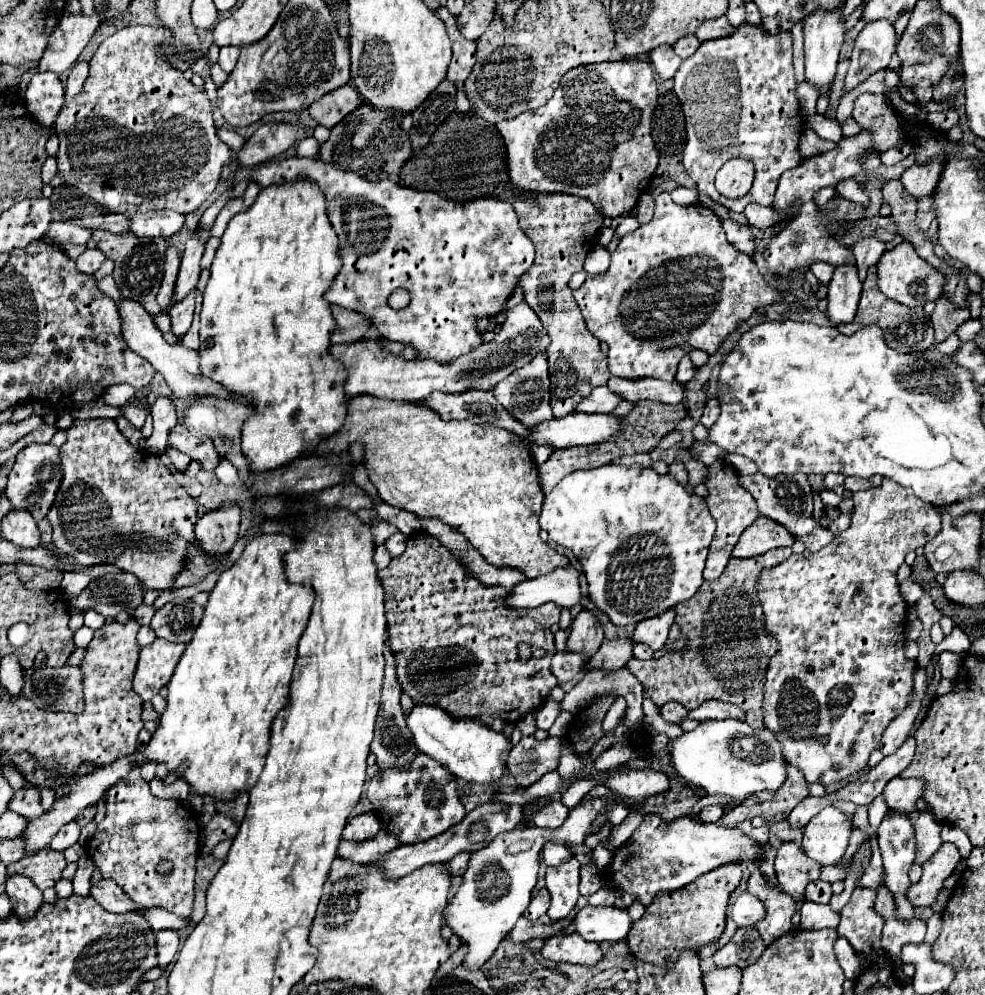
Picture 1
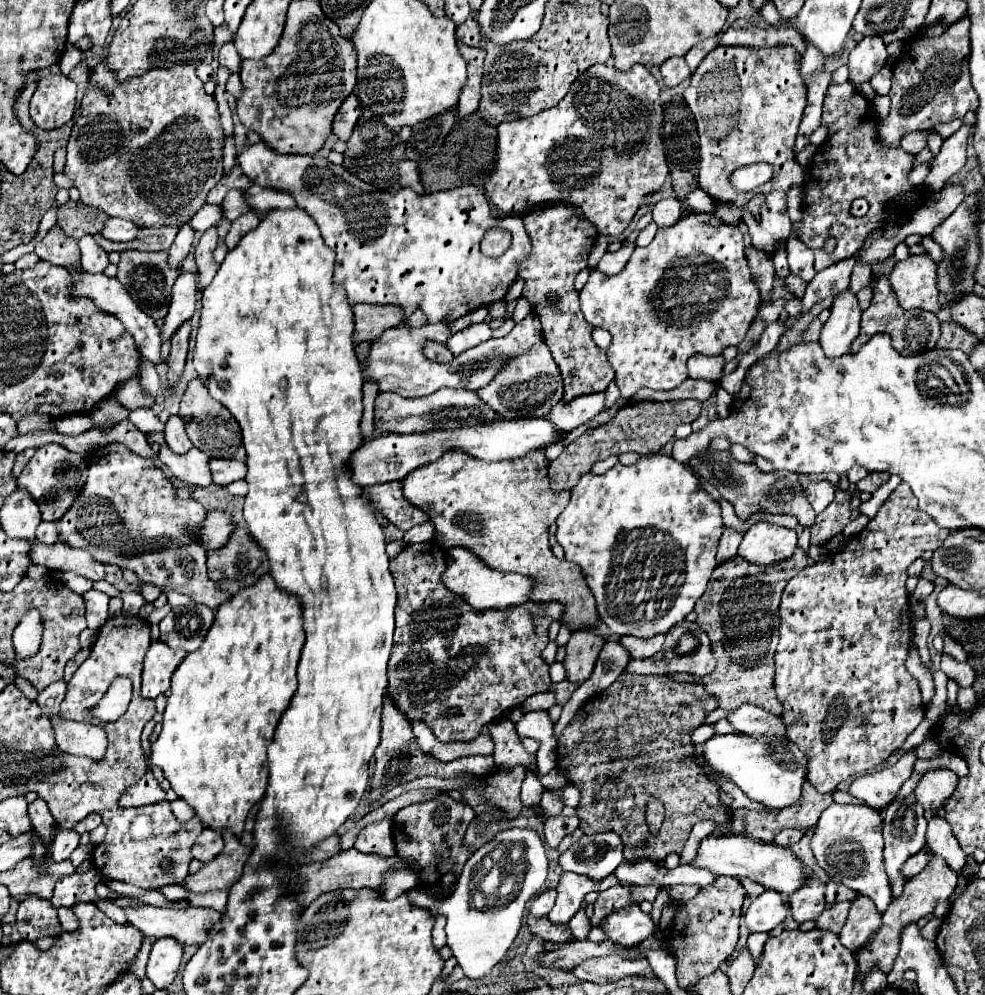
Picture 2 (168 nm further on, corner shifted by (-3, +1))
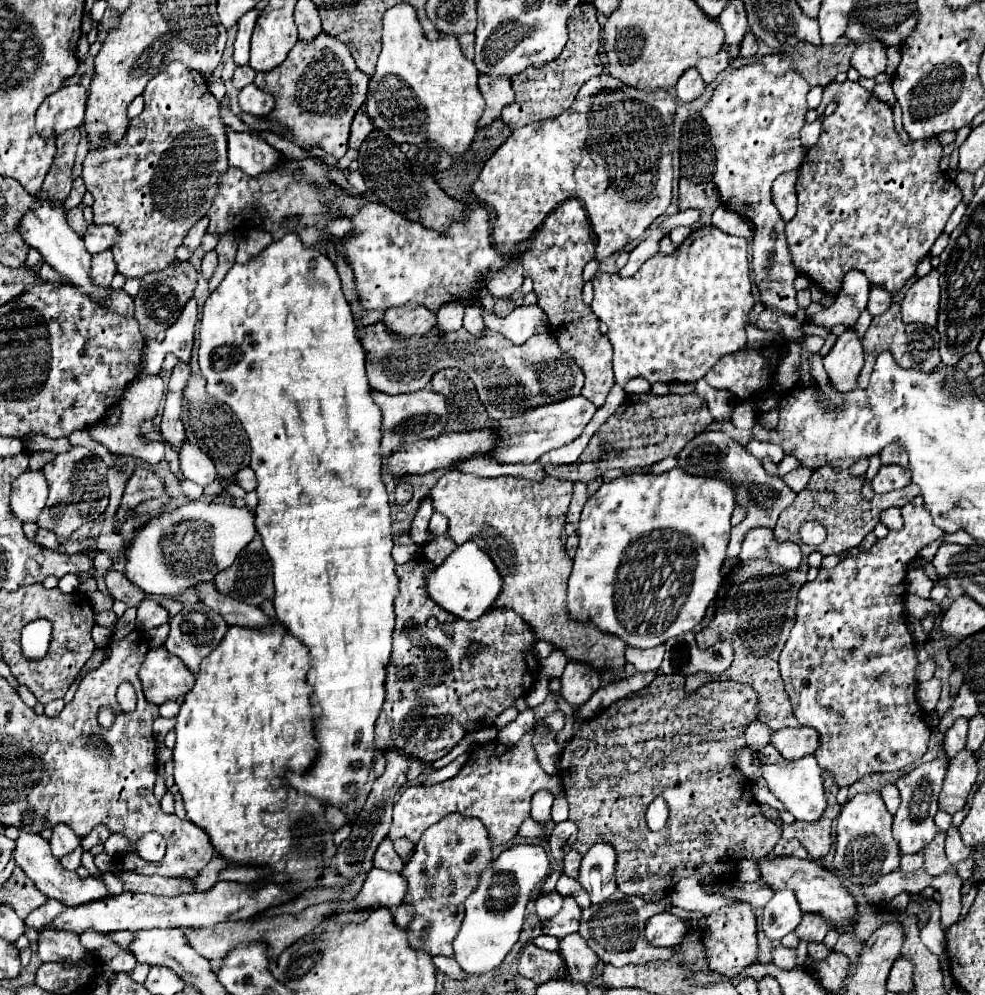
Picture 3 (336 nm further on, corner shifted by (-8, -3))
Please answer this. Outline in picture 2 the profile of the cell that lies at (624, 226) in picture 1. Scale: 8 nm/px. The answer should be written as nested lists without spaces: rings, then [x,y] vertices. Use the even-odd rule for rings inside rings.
[[[652,221],[646,229],[642,229],[640,233],[638,233],[638,239],[636,239],[636,245],[640,245],[640,247],[644,247],[644,245],[648,245],[652,239],[654,239],[654,235],[656,235],[656,229],[658,229],[658,225]]]

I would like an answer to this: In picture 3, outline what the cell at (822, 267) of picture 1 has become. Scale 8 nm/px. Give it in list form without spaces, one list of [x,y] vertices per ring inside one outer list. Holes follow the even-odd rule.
[[[831,81],[823,89],[823,101],[817,107],[817,113],[821,115],[821,135],[819,141],[807,149],[801,161],[795,185],[799,191],[799,209],[797,215],[785,225],[791,263],[799,273],[809,277],[829,295],[839,293],[843,275],[849,269],[867,273],[871,287],[883,287],[891,295],[897,295],[901,287],[917,275],[917,263],[929,255],[933,243],[943,233],[947,219],[963,199],[955,181],[939,169],[943,145],[937,137],[907,143],[901,141],[895,131],[893,109],[853,81]],[[837,95],[839,107],[833,115],[825,115],[827,103]]]

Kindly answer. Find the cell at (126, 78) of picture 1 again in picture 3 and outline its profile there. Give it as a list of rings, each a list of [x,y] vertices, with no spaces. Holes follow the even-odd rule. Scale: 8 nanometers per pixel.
[[[175,61],[147,83],[143,97],[145,109],[131,121],[127,135],[119,143],[91,149],[83,163],[85,187],[95,197],[93,221],[97,225],[113,225],[119,231],[119,239],[111,247],[117,271],[137,279],[147,273],[163,271],[179,261],[175,249],[181,247],[191,225],[207,215],[219,189],[219,181],[229,167],[225,125],[219,117],[217,99],[211,95],[201,73],[189,71],[183,63]]]

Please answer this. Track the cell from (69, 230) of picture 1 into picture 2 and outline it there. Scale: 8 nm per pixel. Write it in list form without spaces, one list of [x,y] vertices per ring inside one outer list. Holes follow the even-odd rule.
[[[84,235],[80,239],[80,251],[82,251],[82,265],[86,273],[102,273],[108,265],[108,253],[96,245],[92,235]]]

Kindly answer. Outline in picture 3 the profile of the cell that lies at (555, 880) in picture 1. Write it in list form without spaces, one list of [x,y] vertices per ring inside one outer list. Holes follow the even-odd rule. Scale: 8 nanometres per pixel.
[[[565,897],[565,903],[563,903],[561,911],[555,917],[545,919],[543,925],[541,925],[541,931],[543,931],[543,935],[563,939],[571,933],[577,933],[579,919],[581,919],[581,907],[577,905],[575,897]]]

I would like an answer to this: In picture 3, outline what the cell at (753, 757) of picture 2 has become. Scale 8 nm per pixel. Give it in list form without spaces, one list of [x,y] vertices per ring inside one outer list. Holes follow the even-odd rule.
[[[813,755],[797,759],[797,761],[789,761],[789,765],[763,767],[763,779],[767,781],[769,789],[777,795],[777,799],[781,799],[787,805],[787,811],[793,817],[797,817],[797,821],[815,823],[817,819],[821,819],[823,811],[827,809],[827,797],[825,797],[821,769]]]

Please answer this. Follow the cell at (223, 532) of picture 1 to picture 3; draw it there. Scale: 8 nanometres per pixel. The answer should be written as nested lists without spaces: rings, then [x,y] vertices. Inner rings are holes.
[[[241,555],[229,569],[221,571],[215,577],[215,587],[223,595],[229,595],[229,597],[239,599],[243,603],[261,607],[263,601],[273,599],[273,595],[275,595],[275,589],[273,589],[273,565],[267,559],[267,555],[253,555],[251,559],[245,557],[245,555]]]

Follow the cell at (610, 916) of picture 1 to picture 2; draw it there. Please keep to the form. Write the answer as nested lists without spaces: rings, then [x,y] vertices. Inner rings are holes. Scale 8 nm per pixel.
[[[638,905],[612,911],[610,915],[606,915],[606,919],[602,919],[598,927],[608,935],[612,943],[628,945],[628,947],[638,945],[656,931],[656,925],[650,919],[650,915],[642,913]]]

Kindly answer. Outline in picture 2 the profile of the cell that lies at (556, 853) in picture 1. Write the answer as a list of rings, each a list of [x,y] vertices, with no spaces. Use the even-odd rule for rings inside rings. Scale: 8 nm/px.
[[[612,831],[582,837],[558,859],[564,871],[588,875],[594,881],[610,875],[622,861],[624,861],[624,843],[620,835]]]

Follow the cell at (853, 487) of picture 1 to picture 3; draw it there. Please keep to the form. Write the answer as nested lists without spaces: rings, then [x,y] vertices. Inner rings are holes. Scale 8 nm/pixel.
[[[883,465],[877,477],[873,479],[873,491],[875,493],[889,493],[893,489],[901,489],[911,483],[911,469],[901,465]]]

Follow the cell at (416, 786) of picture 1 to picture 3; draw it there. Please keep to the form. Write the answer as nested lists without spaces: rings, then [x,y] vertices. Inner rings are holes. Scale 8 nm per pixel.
[[[447,815],[437,825],[429,827],[415,845],[411,861],[401,875],[407,879],[407,893],[403,903],[415,907],[415,915],[405,927],[411,947],[427,951],[429,955],[453,957],[453,939],[463,923],[465,899],[479,885],[479,875],[491,865],[491,843],[487,829],[479,819],[461,819],[463,815]]]

